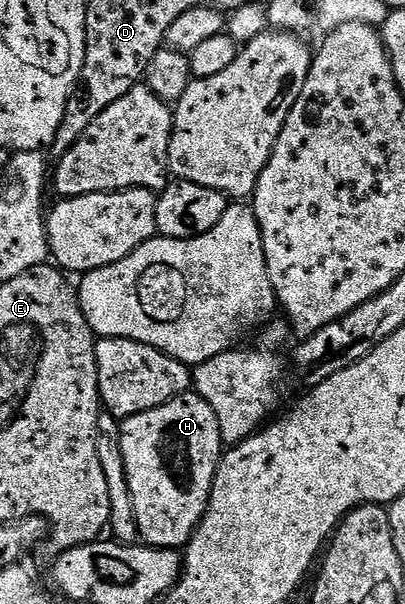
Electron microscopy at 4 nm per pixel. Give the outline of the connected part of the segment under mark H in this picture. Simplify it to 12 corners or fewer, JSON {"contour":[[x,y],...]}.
{"contour":[[188,391],[122,418],[140,538],[182,550],[225,452]]}

